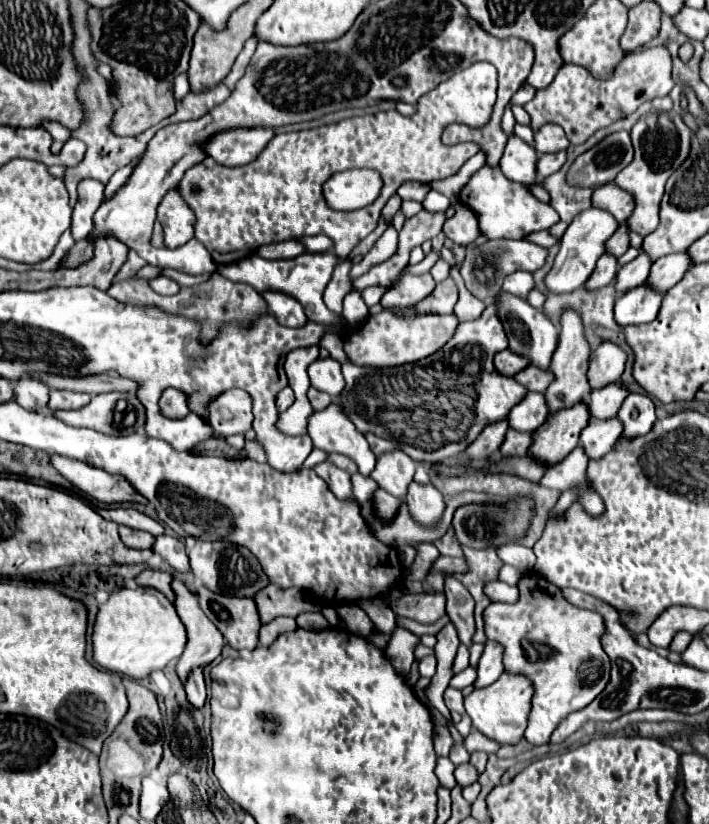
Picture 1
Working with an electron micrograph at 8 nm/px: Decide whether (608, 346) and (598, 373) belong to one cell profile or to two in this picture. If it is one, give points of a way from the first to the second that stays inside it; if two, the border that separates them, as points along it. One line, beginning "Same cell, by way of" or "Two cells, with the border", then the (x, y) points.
Same cell, by way of (602, 360)

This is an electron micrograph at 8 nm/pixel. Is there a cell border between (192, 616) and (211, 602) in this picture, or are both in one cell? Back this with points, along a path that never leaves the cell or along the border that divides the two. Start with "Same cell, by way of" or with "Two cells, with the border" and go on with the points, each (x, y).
Two cells, with the border (195, 591), (202, 610), (223, 634), (227, 645)

